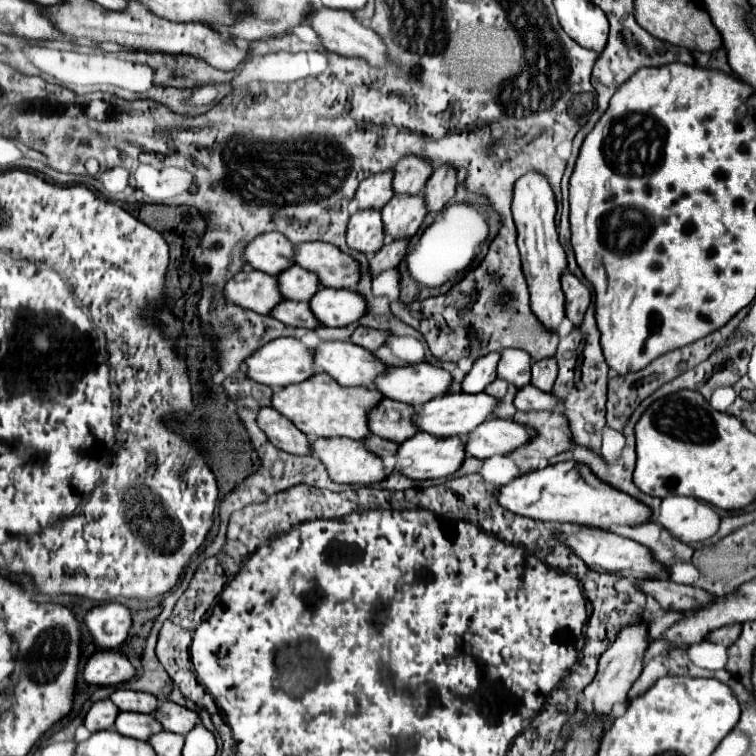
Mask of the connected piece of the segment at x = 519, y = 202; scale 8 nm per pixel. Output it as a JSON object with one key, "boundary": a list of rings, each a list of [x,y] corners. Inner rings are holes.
{"boundary":[[[531,171],[515,183],[513,219],[519,233],[517,245],[521,251],[523,273],[531,293],[531,309],[539,317],[539,321],[543,321],[543,325],[547,325],[549,329],[557,329],[557,325],[565,317],[565,297],[559,279],[563,269],[567,269],[567,259],[555,229],[555,195],[543,175]]]}

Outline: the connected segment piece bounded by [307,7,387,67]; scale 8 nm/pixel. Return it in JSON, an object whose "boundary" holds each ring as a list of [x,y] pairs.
{"boundary":[[[313,7],[313,11],[307,15],[307,23],[313,27],[313,31],[319,35],[321,45],[327,51],[345,55],[345,57],[363,57],[375,67],[385,67],[387,65],[387,53],[385,53],[385,43],[379,39],[379,35],[367,27],[363,27],[353,13],[349,11],[337,11],[337,9],[327,9],[327,7]]]}

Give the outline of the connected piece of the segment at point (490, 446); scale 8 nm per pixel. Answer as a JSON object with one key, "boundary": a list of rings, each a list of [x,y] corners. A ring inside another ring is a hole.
{"boundary":[[[493,417],[491,421],[479,425],[475,433],[467,435],[467,455],[477,459],[489,459],[493,455],[509,455],[535,437],[537,431],[529,425]]]}

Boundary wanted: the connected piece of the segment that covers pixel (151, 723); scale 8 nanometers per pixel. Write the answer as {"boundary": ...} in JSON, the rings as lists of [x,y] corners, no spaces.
{"boundary":[[[119,713],[115,721],[115,729],[121,735],[133,737],[139,741],[149,741],[151,735],[163,731],[161,723],[155,721],[153,715],[145,715],[145,713]]]}

